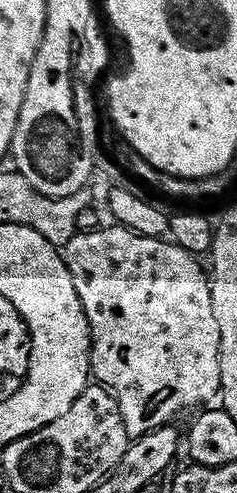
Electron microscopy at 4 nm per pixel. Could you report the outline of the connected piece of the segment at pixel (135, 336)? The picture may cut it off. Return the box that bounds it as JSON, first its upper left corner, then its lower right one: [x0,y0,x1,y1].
[65,227,221,439]

